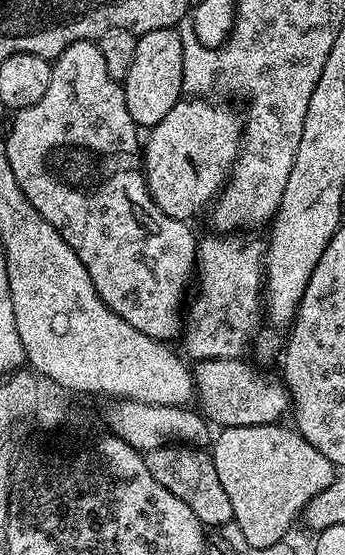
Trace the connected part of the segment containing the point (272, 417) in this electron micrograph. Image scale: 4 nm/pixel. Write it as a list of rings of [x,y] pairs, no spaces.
[[[217,358],[198,362],[193,367],[197,409],[215,427],[272,426],[291,413],[290,394],[281,377],[261,374],[255,365],[247,362],[242,358]]]

